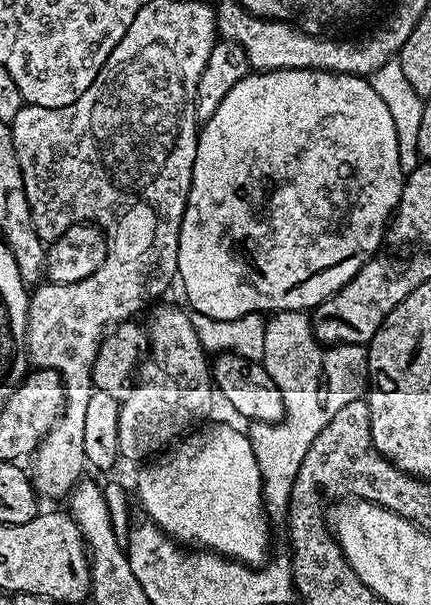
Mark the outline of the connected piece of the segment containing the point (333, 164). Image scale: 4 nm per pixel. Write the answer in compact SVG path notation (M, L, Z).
M275 69L269 73L249 72L227 93L226 99L218 103L218 111L203 122L196 138L196 158L190 183L190 195L178 235L179 284L184 284L184 297L192 304L193 314L209 317L215 321L239 322L239 317L251 313L271 314L273 311L299 309L311 311L334 295L362 267L381 252L380 244L386 241L386 230L390 218L400 202L405 174L398 159L398 131L394 131L394 119L386 103L382 103L378 91L374 91L371 80L355 73L327 73L325 69Z

